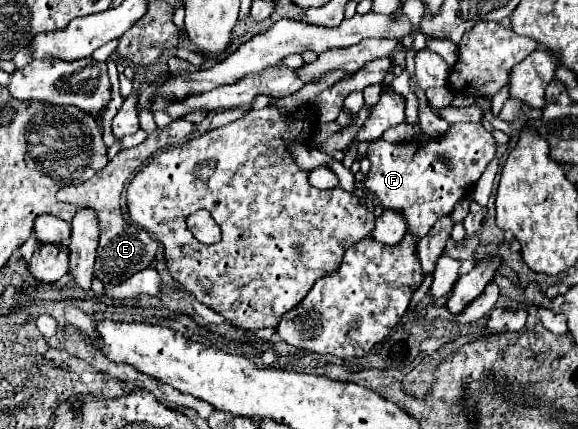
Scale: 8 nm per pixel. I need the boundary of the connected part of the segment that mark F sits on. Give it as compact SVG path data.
M481 122L451 124L449 130L445 132L445 136L429 140L429 142L413 140L413 142L393 144L393 142L385 142L383 138L377 138L377 140L369 142L367 158L371 160L371 170L365 176L363 186L369 188L371 192L375 192L375 196L379 198L379 206L383 206L383 210L399 212L407 222L407 234L411 234L419 240L433 228L433 224L439 218L453 212L455 204L467 194L467 190L483 174L487 164L495 158L495 152L497 152L497 142L495 142L493 134L483 128Z

